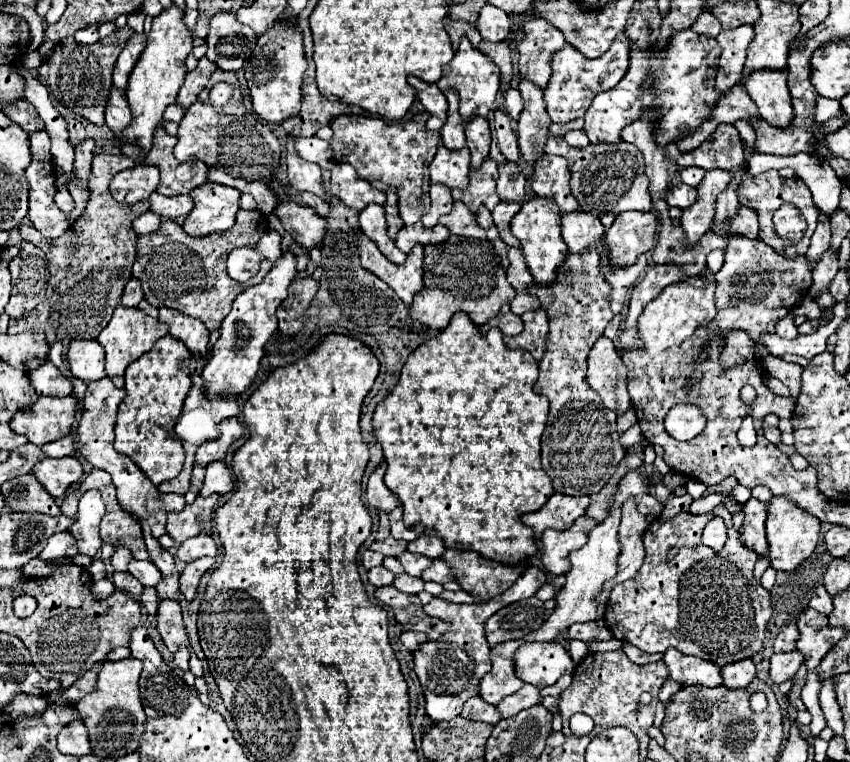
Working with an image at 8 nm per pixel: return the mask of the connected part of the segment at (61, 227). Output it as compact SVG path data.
M35 130L29 134L29 142L31 142L31 164L25 170L27 182L29 182L29 220L31 224L45 236L45 238L57 238L61 236L67 228L67 216L61 212L61 208L55 204L53 196L57 192L55 188L55 164L53 164L53 156L51 156L51 140L47 136L45 130Z

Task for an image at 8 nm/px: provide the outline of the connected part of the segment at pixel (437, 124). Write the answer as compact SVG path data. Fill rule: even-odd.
M409 76L409 84L417 90L417 98L421 104L427 108L431 118L427 120L427 130L441 130L447 118L447 98L445 94L437 88L437 84L423 82L415 76Z

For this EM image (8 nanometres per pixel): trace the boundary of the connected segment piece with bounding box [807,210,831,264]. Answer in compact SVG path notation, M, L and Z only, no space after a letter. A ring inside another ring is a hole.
M819 210L819 222L817 222L817 230L811 238L811 246L807 250L807 258L813 264L813 258L817 258L817 254L821 254L821 250L825 250L825 246L829 246L831 240L831 228L829 228L829 218L825 212Z

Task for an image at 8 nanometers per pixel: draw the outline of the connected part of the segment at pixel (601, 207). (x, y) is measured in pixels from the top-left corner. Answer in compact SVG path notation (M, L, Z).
M549 136L549 144L545 146L545 152L567 158L569 170L571 170L569 184L575 200L579 202L579 210L595 216L603 216L603 214L617 216L627 210L639 210L639 212L651 210L651 198L647 192L649 180L645 178L645 164L643 164L641 152L633 144L619 142L617 146L589 144L587 148L573 148L563 138Z

